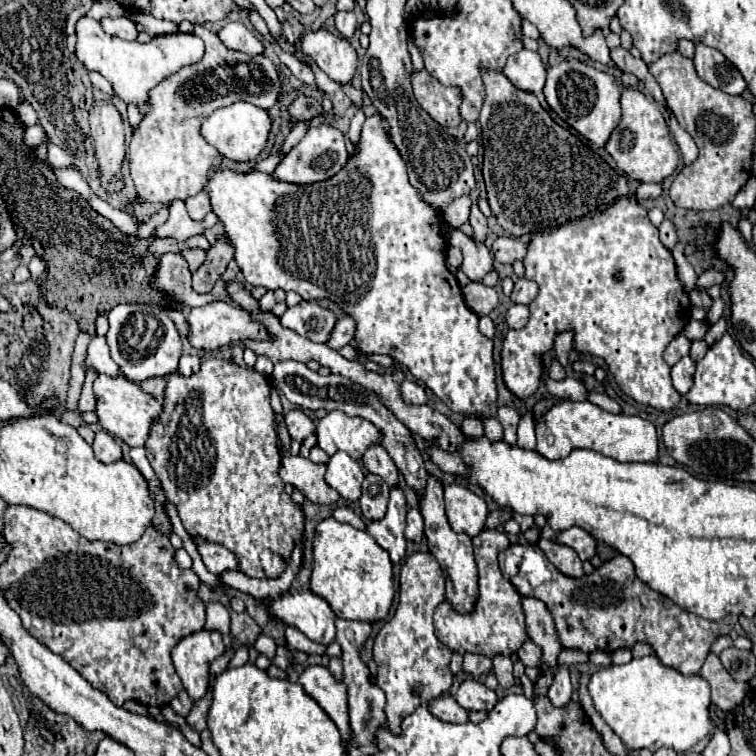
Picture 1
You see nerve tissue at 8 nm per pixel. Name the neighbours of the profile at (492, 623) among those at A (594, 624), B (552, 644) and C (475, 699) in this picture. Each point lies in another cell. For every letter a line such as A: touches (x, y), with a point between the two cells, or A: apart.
A: touches (517, 590)
B: touches (524, 618)
C: apart

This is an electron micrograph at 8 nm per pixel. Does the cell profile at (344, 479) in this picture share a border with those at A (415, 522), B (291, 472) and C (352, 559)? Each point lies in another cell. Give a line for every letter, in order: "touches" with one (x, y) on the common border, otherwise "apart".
A: apart
B: touches (329, 484)
C: apart

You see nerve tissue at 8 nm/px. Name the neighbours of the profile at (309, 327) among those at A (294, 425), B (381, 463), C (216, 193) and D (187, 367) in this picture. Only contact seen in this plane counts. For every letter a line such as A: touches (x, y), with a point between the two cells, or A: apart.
A: apart
B: apart
C: touches (311, 299)
D: apart

